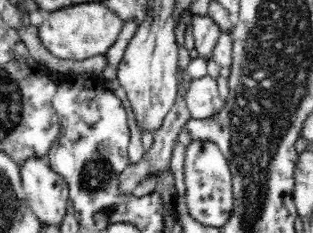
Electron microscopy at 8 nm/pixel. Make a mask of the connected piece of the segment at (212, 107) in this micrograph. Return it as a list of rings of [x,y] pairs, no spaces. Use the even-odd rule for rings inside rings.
[[[206,74],[202,78],[193,78],[188,83],[186,104],[192,118],[208,118],[222,110],[225,102],[220,98],[216,79]]]

